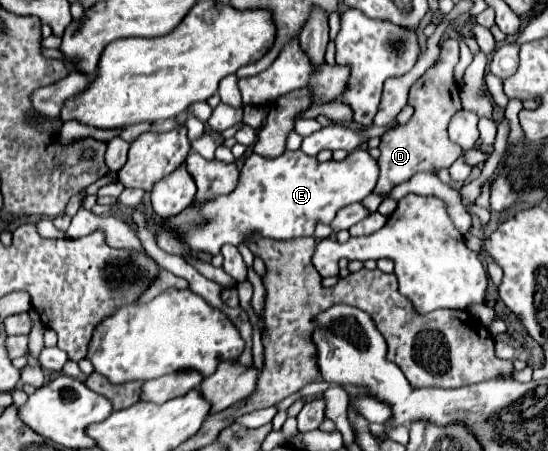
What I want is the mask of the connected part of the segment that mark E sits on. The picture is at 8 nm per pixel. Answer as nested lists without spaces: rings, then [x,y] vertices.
[[[356,148],[340,162],[318,162],[302,150],[286,150],[278,158],[264,158],[252,152],[240,170],[240,180],[232,194],[216,196],[204,204],[194,200],[176,218],[166,218],[164,226],[176,232],[190,250],[206,254],[218,254],[224,244],[238,246],[248,236],[274,240],[312,236],[318,222],[330,224],[340,208],[372,194],[378,172],[376,160],[362,148]]]

